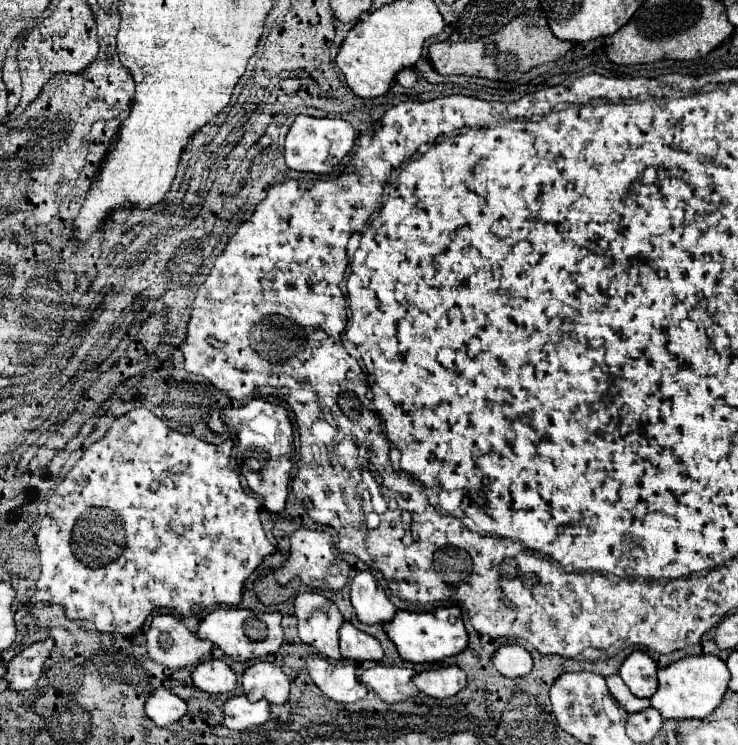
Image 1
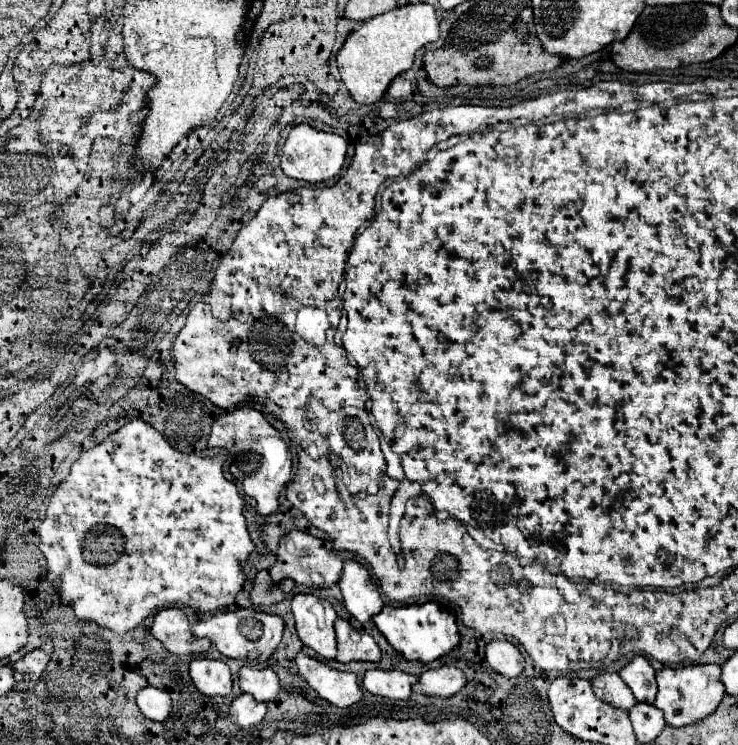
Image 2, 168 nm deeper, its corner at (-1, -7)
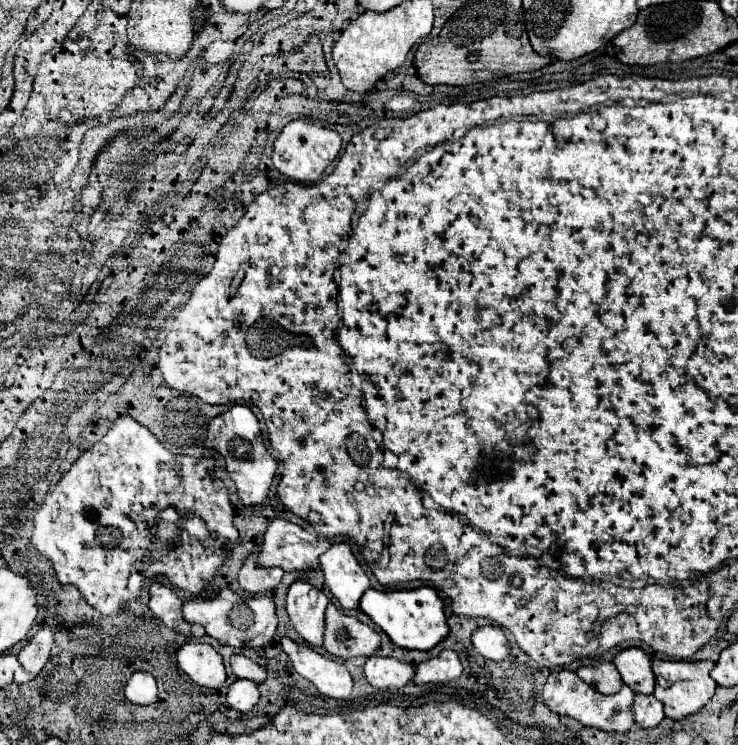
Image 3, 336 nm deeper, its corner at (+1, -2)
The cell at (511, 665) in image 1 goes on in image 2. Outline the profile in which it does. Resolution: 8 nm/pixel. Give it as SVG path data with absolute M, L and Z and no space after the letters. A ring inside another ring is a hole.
M492 640L486 646L486 660L504 678L518 678L524 672L524 656L508 640Z

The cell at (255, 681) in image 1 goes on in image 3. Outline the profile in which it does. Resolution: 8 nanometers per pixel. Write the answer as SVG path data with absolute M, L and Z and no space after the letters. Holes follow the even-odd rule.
M234 653L230 657L230 667L232 667L236 677L250 679L250 681L256 681L256 683L264 681L264 677L266 677L266 671L260 665L256 665L252 659L242 655L242 653Z

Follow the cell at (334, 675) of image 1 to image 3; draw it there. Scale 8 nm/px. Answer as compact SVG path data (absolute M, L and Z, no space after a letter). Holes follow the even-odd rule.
M288 637L280 639L280 647L288 655L294 671L300 673L304 679L312 681L322 695L332 699L350 697L352 677L342 663L326 655L320 655L310 645L294 643Z

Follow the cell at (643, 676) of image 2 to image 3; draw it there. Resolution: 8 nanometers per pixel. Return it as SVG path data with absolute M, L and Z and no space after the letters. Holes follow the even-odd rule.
M630 647L622 649L614 657L614 665L618 673L622 675L622 681L634 689L634 693L644 693L650 695L654 691L654 673L650 669L652 659L640 649L640 647Z

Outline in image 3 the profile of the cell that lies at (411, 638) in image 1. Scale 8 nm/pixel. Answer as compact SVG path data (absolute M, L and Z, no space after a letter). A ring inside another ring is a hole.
M418 587L410 591L368 589L360 599L360 609L402 649L428 651L448 635L444 603L432 587Z

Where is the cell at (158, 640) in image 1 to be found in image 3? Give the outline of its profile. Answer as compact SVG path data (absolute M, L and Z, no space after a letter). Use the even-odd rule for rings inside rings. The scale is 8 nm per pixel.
M162 583L150 585L150 609L168 629L182 633L190 641L196 641L206 633L204 627L190 625L190 623L184 621L180 597L172 589L164 587Z

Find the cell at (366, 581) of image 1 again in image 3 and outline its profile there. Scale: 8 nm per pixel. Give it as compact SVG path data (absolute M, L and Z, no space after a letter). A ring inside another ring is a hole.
M344 541L332 545L324 555L320 555L320 567L326 587L340 605L344 609L356 609L362 593L370 587L370 581L350 551L350 545Z

